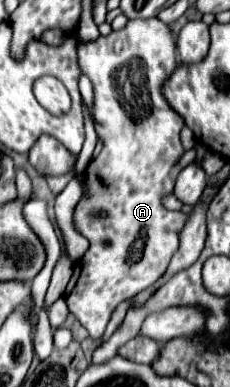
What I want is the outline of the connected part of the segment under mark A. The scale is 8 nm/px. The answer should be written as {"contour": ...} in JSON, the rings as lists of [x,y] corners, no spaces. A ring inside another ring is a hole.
{"contour":[[[157,17],[153,19],[131,19],[119,31],[111,31],[109,35],[101,35],[95,41],[77,43],[77,63],[81,71],[93,83],[93,117],[97,137],[103,141],[101,153],[89,163],[85,193],[75,209],[75,229],[89,241],[89,249],[79,259],[79,269],[71,275],[69,285],[65,289],[65,301],[69,313],[89,331],[91,339],[99,339],[105,331],[105,325],[115,311],[115,307],[137,295],[141,289],[153,285],[157,277],[167,269],[173,253],[179,247],[179,235],[187,223],[187,213],[169,211],[163,205],[163,197],[173,193],[173,169],[183,157],[183,147],[179,133],[185,127],[185,121],[177,111],[167,103],[161,93],[161,87],[177,69],[175,57],[175,37],[169,27],[161,23]],[[105,209],[107,217],[95,217],[97,211]],[[101,241],[109,241],[109,247],[101,251]],[[147,249],[167,249],[167,253],[147,253]]]}

